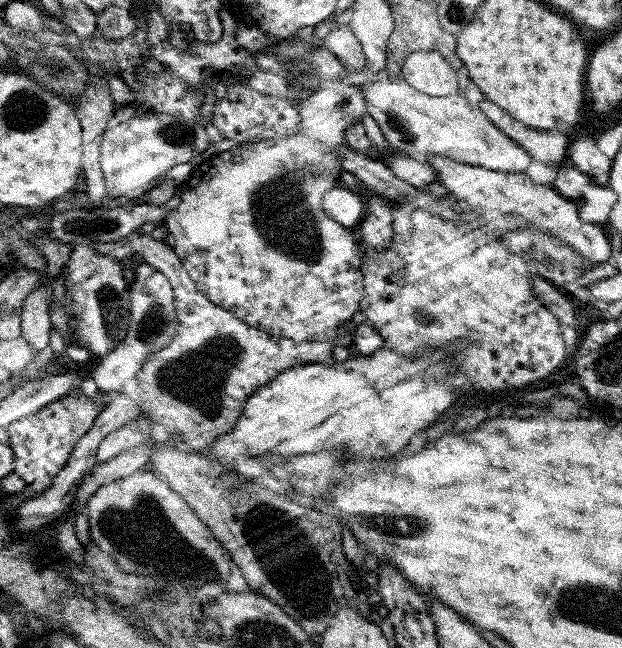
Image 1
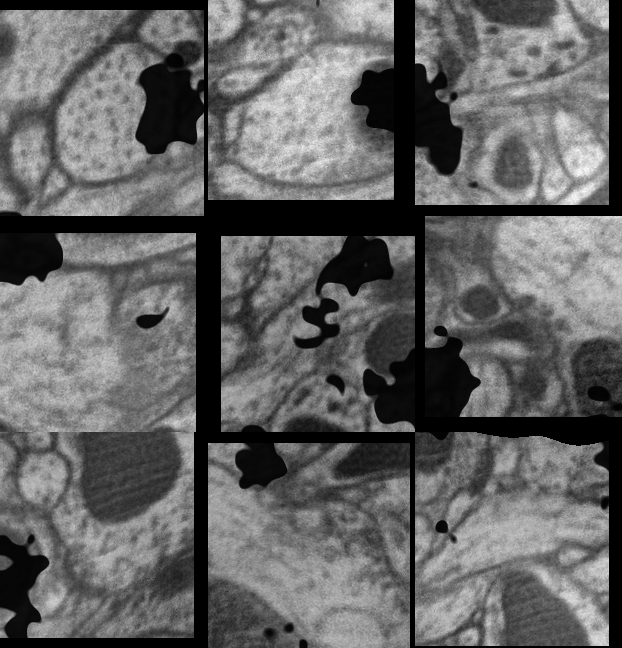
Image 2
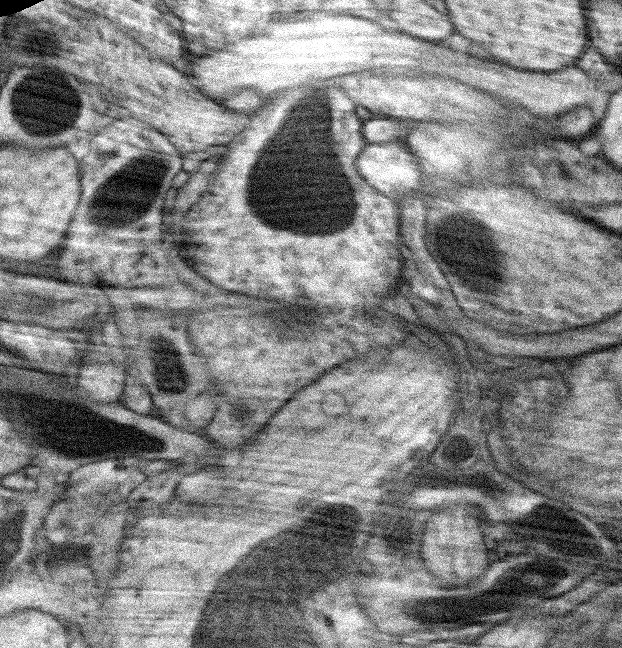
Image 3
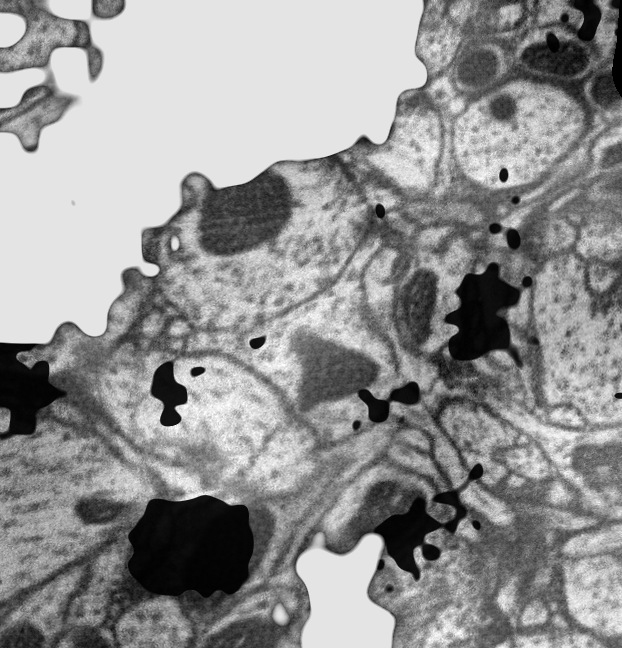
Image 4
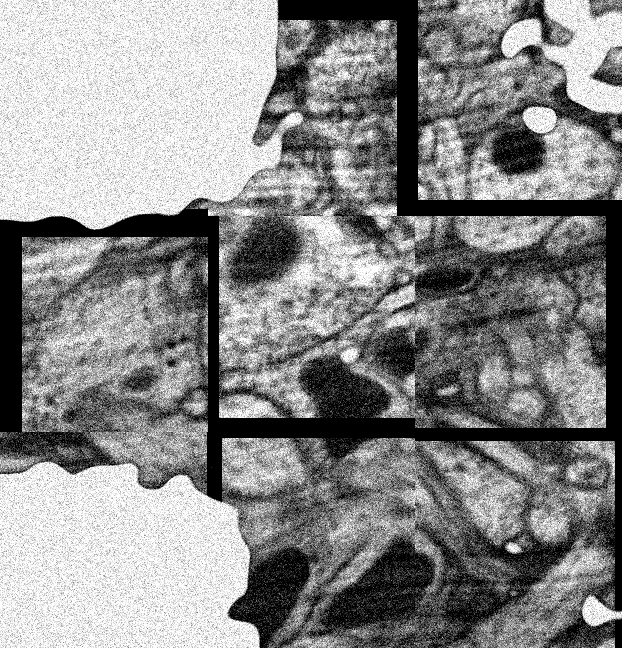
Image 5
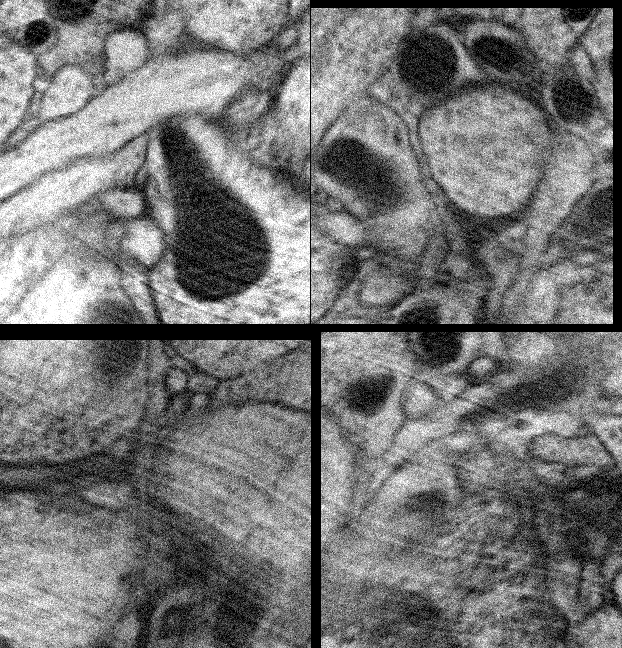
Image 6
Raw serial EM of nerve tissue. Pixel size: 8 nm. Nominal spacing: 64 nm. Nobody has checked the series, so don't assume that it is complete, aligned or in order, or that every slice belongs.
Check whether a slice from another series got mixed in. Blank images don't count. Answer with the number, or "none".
none

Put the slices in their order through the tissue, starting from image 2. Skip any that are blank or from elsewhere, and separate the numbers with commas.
2, 3, 6, 4, 1, 5

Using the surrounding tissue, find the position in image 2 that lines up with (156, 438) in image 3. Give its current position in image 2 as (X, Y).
(339, 464)

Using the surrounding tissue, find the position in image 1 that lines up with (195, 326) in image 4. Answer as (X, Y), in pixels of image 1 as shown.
(327, 339)

